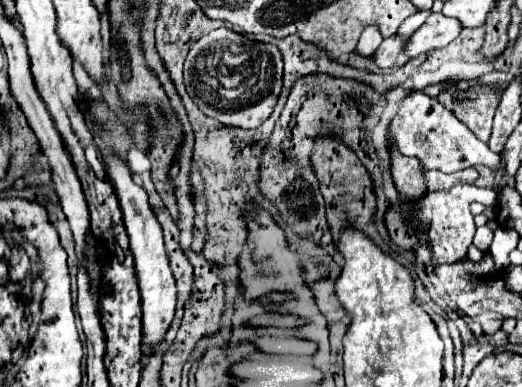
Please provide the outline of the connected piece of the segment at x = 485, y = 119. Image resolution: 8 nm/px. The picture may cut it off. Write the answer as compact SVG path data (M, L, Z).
M448 80L448 88L440 90L452 98L452 112L470 126L476 138L488 142L492 134L492 118L500 102L498 86L486 86L478 80L466 82L466 88L460 88L460 80Z

